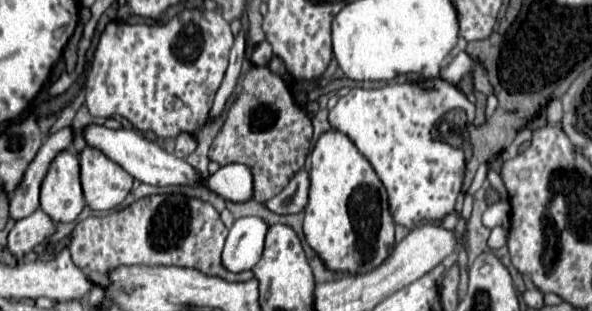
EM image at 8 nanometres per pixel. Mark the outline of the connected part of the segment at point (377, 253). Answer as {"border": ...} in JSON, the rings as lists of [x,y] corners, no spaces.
{"border":[[[337,130],[323,132],[311,152],[309,178],[311,192],[309,202],[305,206],[303,222],[303,232],[309,246],[321,256],[321,260],[325,260],[325,266],[335,272],[371,272],[373,268],[377,268],[377,264],[381,264],[381,260],[385,260],[385,256],[393,250],[395,222],[389,214],[385,186],[381,184],[367,158],[355,148],[347,134]]]}

